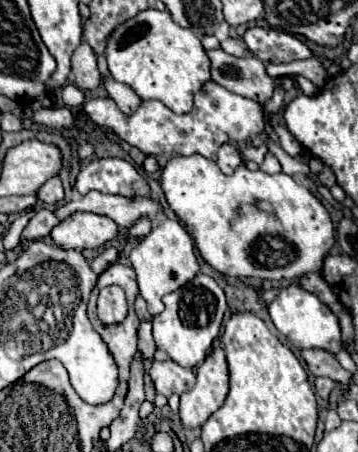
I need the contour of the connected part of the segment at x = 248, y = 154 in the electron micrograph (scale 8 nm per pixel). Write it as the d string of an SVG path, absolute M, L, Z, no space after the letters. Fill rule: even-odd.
M247 142L246 147L243 150L243 157L260 165L268 152L269 150L266 144L255 147L251 142Z

